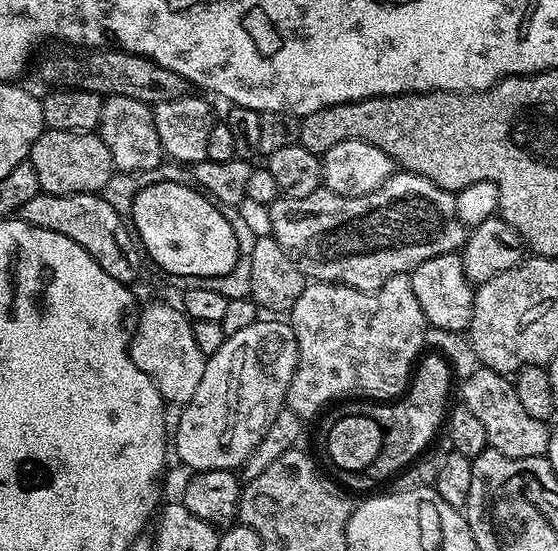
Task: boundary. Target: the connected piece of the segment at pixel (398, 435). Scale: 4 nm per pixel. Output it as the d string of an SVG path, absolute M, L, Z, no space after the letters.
M426 354L416 364L411 382L400 398L388 405L381 401L368 402L369 411L372 411L371 418L381 426L383 433L383 445L379 449L379 457L375 457L368 470L369 476L376 481L382 479L389 481L400 475L428 448L425 446L436 437L437 430L440 427L442 430L446 422L447 408L450 406L449 382L454 382L455 376L445 355L429 354L431 355Z

